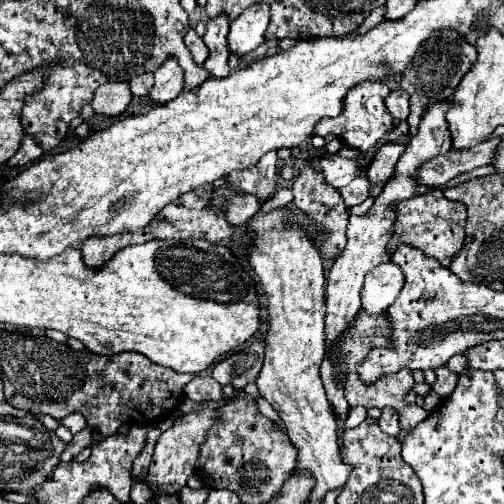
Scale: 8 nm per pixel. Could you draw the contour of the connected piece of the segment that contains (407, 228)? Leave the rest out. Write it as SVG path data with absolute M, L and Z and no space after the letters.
M426 191L424 195L398 201L396 205L396 221L394 221L394 237L388 247L388 253L394 253L398 245L408 245L426 253L426 257L438 259L442 267L450 267L450 259L458 255L464 243L464 225L466 225L466 207L460 201L448 201L442 191Z

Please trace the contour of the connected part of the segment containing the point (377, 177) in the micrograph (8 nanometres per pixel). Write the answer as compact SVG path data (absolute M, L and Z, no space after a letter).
M388 143L378 149L378 155L374 155L374 161L366 171L366 177L372 183L372 189L370 189L372 197L380 195L384 183L392 177L394 167L404 151L406 151L406 143Z

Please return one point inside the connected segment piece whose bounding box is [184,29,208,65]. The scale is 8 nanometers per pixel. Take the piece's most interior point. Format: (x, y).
(195, 44)

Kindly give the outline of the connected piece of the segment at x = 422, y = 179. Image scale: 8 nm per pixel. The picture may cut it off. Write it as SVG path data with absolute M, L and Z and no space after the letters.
M494 137L486 143L478 143L478 147L470 147L470 151L448 151L444 155L438 155L418 169L416 183L424 187L438 187L474 167L488 165L492 163L500 141L502 137Z

